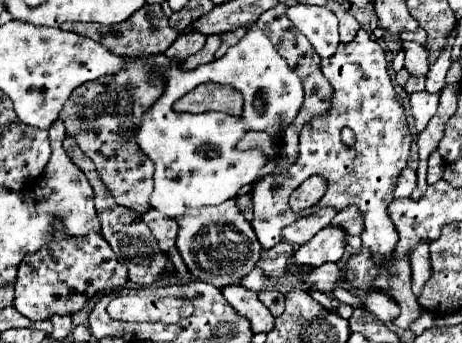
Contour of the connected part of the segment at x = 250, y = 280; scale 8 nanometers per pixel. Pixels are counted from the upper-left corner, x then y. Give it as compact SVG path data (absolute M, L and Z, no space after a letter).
M256 267L254 271L250 271L250 273L240 281L240 285L244 285L246 289L252 289L252 291L266 289L266 287L268 287L268 285L272 285L272 283L276 283L276 279L266 277L258 267Z

